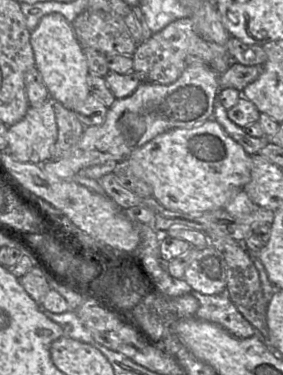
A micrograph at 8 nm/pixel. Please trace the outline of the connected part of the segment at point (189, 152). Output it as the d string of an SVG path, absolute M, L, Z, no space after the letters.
M214 119L190 128L165 131L128 156L133 171L152 187L154 197L165 209L200 213L225 208L229 199L250 180L250 155Z

